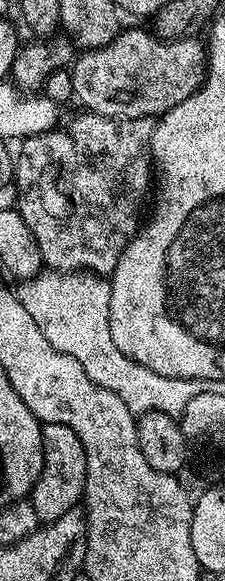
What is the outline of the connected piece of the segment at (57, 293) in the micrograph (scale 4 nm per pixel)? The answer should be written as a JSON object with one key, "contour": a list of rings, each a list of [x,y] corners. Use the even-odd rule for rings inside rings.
{"contour":[[[45,269],[32,279],[19,284],[20,304],[34,317],[38,329],[62,353],[74,357],[82,369],[98,385],[118,393],[136,416],[147,411],[164,411],[178,417],[184,412],[186,401],[200,395],[200,387],[208,387],[208,379],[171,379],[162,377],[140,363],[126,358],[110,337],[110,289],[107,278],[78,271]]]}

